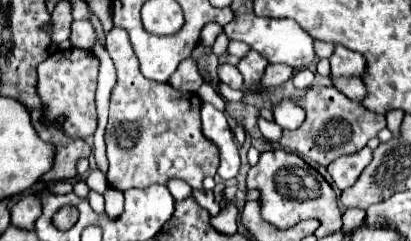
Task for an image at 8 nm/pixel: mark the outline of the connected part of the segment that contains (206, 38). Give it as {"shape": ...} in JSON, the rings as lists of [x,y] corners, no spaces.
{"shape":[[[208,23],[200,33],[200,43],[212,47],[216,37],[223,31],[223,28],[216,23]]]}

